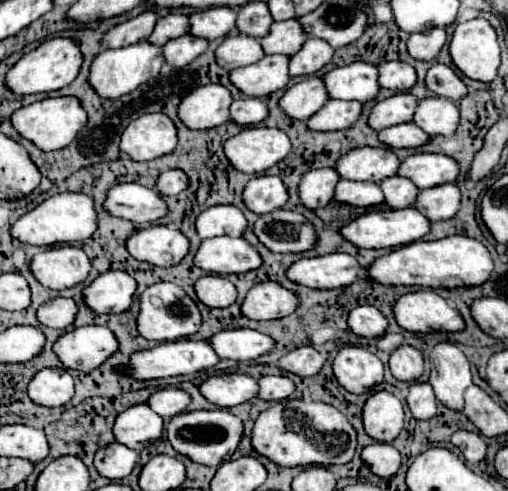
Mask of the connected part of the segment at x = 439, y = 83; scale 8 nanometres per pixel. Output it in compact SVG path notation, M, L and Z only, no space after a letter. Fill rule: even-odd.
M436 62L426 74L426 86L448 100L460 100L466 96L466 84L460 76L446 64Z

